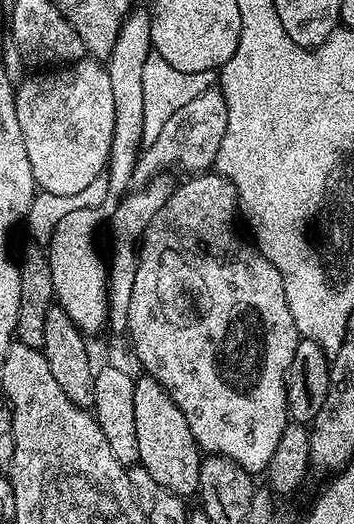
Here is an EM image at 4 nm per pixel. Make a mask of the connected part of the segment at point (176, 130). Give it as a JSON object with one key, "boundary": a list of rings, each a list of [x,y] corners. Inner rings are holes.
{"boundary":[[[205,89],[191,98],[188,104],[177,109],[177,113],[165,121],[160,136],[148,144],[139,156],[134,169],[133,181],[142,185],[151,182],[157,176],[170,172],[171,167],[177,167],[183,173],[203,173],[210,170],[214,164],[222,138],[228,131],[228,103],[222,90]]]}

